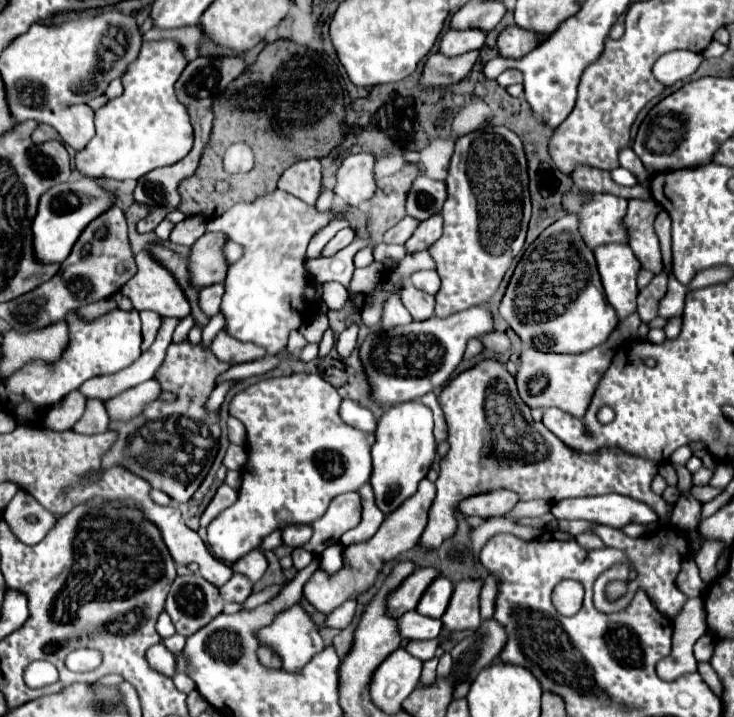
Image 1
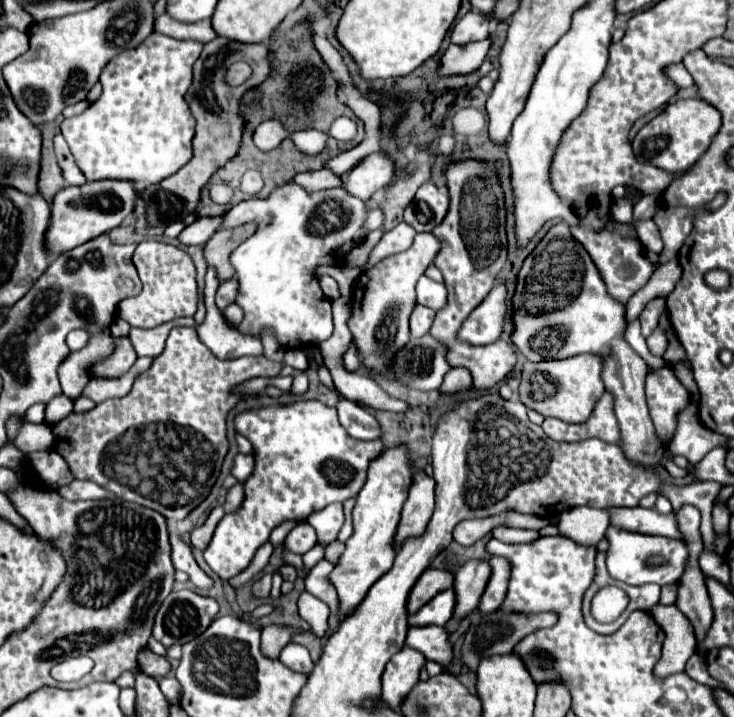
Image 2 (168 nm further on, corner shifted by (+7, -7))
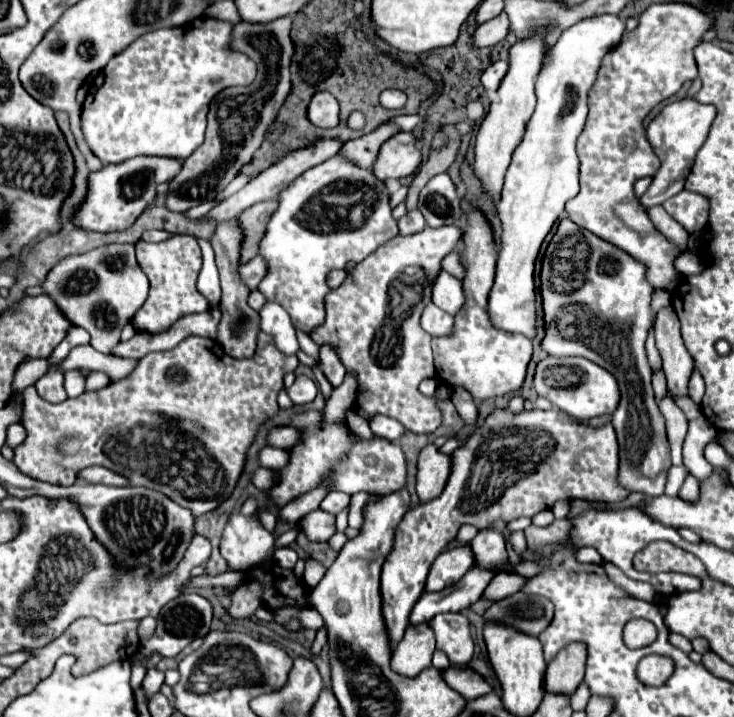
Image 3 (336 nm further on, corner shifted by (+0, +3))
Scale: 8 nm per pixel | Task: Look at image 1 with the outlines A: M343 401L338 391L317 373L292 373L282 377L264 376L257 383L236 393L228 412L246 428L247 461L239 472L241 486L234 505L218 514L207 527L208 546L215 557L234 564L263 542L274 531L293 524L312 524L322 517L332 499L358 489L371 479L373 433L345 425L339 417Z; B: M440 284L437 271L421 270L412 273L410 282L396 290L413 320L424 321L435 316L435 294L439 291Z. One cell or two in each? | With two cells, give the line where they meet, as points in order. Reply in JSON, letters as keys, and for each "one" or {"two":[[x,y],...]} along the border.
{"A":"one","B":{"two":[[410,281],[413,286],[434,296]]}}

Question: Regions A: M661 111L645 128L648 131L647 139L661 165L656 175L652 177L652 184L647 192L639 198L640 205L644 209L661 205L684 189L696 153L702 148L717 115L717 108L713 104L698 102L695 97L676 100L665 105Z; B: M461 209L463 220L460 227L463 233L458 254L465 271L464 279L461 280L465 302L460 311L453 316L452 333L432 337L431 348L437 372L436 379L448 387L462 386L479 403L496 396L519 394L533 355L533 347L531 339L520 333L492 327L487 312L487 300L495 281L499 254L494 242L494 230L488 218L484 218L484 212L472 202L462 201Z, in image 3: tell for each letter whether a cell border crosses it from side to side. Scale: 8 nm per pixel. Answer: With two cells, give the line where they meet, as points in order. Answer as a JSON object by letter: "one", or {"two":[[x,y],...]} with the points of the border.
{"A":"one","B":"one"}

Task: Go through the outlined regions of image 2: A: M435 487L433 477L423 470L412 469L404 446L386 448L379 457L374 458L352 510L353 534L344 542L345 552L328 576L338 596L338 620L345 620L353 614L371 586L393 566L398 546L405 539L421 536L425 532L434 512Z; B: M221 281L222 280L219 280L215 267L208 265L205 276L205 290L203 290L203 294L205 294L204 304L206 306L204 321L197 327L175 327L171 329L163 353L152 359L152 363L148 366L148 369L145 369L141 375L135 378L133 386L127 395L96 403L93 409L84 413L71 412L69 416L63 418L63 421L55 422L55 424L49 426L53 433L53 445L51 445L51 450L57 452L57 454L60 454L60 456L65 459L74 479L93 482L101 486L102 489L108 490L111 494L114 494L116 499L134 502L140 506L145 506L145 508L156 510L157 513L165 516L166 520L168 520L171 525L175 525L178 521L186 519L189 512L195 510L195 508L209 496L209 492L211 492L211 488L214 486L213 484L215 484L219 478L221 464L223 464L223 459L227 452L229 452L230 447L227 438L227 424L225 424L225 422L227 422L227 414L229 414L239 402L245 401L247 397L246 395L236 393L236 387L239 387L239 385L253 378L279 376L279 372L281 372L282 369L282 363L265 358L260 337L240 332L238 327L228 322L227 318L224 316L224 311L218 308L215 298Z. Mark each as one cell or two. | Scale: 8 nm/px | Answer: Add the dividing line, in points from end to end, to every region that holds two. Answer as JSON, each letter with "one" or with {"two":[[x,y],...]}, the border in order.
{"A":{"two":[[415,470],[411,477],[407,497],[402,505],[396,527],[394,541],[397,546]]},"B":{"two":[[196,327],[195,330],[198,338],[221,359],[232,359],[244,355],[262,355]]}}

